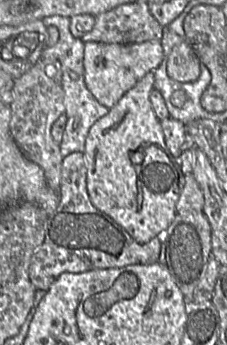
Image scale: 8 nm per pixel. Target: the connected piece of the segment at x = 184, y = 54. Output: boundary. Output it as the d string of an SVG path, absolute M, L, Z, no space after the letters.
M186 41L174 46L167 57L167 74L177 82L194 82L201 74L201 67L198 56Z

